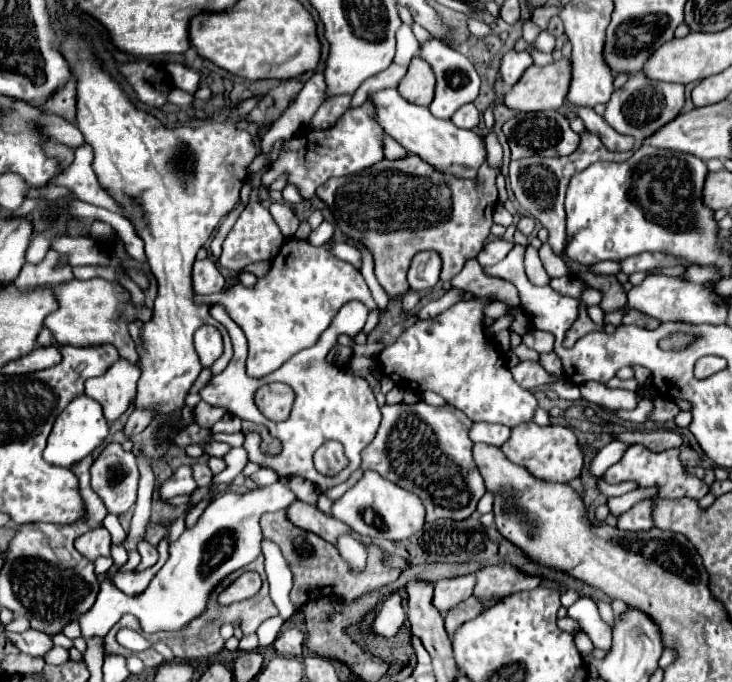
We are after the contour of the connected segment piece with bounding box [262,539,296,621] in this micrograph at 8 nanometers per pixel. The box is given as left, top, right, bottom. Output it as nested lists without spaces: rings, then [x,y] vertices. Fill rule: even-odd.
[[[262,539],[262,555],[264,555],[264,567],[270,583],[270,597],[274,605],[280,611],[280,617],[286,621],[292,617],[296,607],[290,601],[290,591],[292,591],[292,571],[280,551],[280,547],[268,539]]]

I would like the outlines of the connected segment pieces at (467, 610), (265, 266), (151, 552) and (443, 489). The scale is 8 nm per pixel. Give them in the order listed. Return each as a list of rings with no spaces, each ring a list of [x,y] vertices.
[[[470,597],[470,599],[466,599],[462,605],[456,605],[454,609],[450,609],[444,619],[444,626],[449,637],[451,638],[452,635],[454,635],[454,631],[456,631],[462,623],[474,619],[480,611],[482,611],[482,605],[480,605],[478,599],[474,599],[474,597]]]
[[[258,261],[258,263],[250,263],[248,267],[244,267],[242,271],[246,271],[246,273],[254,273],[258,279],[260,277],[264,277],[264,275],[268,275],[268,271],[270,271],[270,261]]]
[[[140,543],[140,563],[138,563],[138,571],[144,571],[144,569],[148,569],[148,567],[152,567],[156,561],[158,561],[158,551],[154,549],[154,547],[150,547],[148,543]]]
[[[424,401],[414,405],[398,403],[382,407],[382,423],[374,441],[362,451],[360,469],[372,469],[402,489],[420,497],[426,507],[426,521],[466,519],[476,511],[480,497],[486,493],[484,479],[472,459],[468,431],[472,421],[462,421],[456,407],[432,407]]]

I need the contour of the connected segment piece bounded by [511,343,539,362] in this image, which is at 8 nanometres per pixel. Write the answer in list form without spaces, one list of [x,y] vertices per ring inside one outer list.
[[[521,343],[519,346],[511,349],[511,351],[517,355],[517,357],[521,360],[521,361],[527,361],[527,360],[531,360],[531,361],[536,361],[539,362],[539,355],[536,351],[534,351],[533,349],[528,348],[526,345],[524,345],[523,343]]]

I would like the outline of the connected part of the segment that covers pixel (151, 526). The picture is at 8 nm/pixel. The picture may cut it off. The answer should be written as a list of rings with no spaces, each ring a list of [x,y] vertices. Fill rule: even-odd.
[[[150,521],[148,523],[148,529],[146,529],[146,541],[150,545],[158,545],[164,537],[168,535],[168,527],[162,523],[162,521]]]

